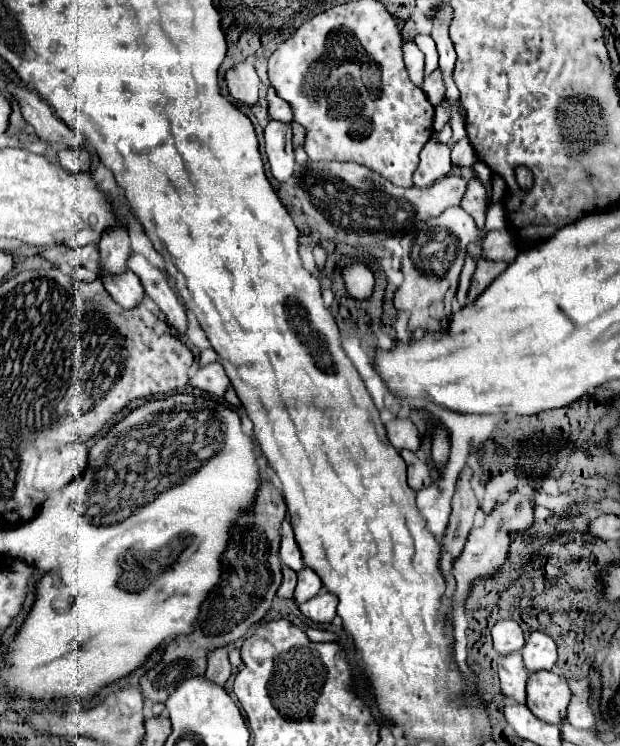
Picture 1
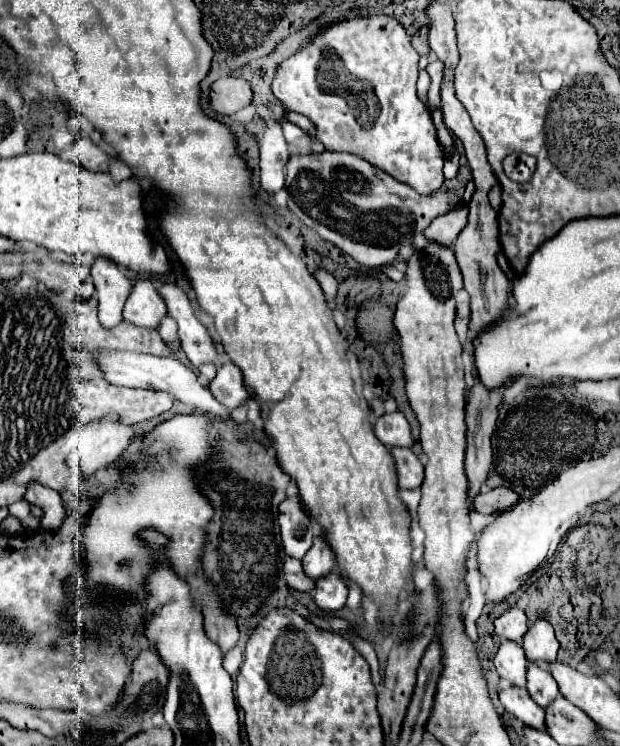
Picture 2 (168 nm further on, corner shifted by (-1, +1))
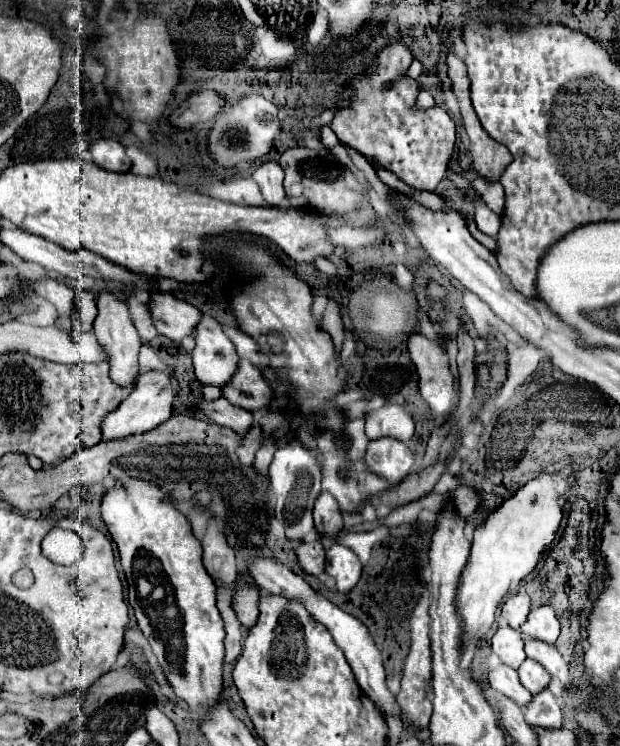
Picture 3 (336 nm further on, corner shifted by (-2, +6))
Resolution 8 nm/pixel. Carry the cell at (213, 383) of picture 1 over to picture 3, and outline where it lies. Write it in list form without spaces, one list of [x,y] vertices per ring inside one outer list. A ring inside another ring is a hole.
[[[248,359],[238,361],[238,371],[222,387],[222,395],[246,411],[264,409],[270,403],[270,393],[272,389],[264,381],[260,369],[256,369]]]

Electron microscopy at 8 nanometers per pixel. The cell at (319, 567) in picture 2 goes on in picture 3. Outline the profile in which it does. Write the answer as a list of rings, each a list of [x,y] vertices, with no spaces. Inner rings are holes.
[[[322,493],[314,505],[314,529],[328,541],[336,541],[338,533],[344,529],[338,501],[330,493]]]

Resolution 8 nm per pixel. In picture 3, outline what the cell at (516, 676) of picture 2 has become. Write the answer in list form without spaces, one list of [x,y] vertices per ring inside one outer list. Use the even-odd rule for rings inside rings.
[[[500,625],[500,629],[492,637],[492,651],[500,657],[504,665],[518,669],[526,659],[522,633],[516,629],[510,629],[508,625]]]

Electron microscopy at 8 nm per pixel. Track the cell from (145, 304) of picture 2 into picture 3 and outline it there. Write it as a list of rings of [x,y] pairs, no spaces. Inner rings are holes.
[[[158,289],[150,293],[148,311],[156,331],[172,341],[180,341],[182,337],[192,335],[200,315],[200,311],[190,303],[178,299],[168,291],[158,291]]]

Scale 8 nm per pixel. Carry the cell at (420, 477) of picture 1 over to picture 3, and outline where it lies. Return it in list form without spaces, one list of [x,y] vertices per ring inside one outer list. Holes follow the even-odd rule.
[[[386,437],[368,443],[364,461],[372,473],[388,479],[390,483],[400,483],[414,467],[414,453],[406,443],[390,441],[390,437]]]

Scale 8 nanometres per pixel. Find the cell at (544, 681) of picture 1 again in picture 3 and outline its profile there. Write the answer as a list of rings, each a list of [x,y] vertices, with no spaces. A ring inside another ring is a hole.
[[[526,659],[526,661],[520,665],[518,675],[520,675],[522,685],[524,685],[532,695],[544,691],[544,689],[548,687],[548,683],[550,683],[550,675],[546,673],[546,669],[544,669],[542,665],[538,665],[536,661],[532,661],[532,659]]]

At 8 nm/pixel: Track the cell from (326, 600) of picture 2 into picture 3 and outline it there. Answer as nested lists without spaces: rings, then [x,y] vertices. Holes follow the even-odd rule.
[[[334,543],[326,551],[326,573],[336,581],[338,593],[348,593],[358,583],[360,571],[358,557],[340,543]]]

